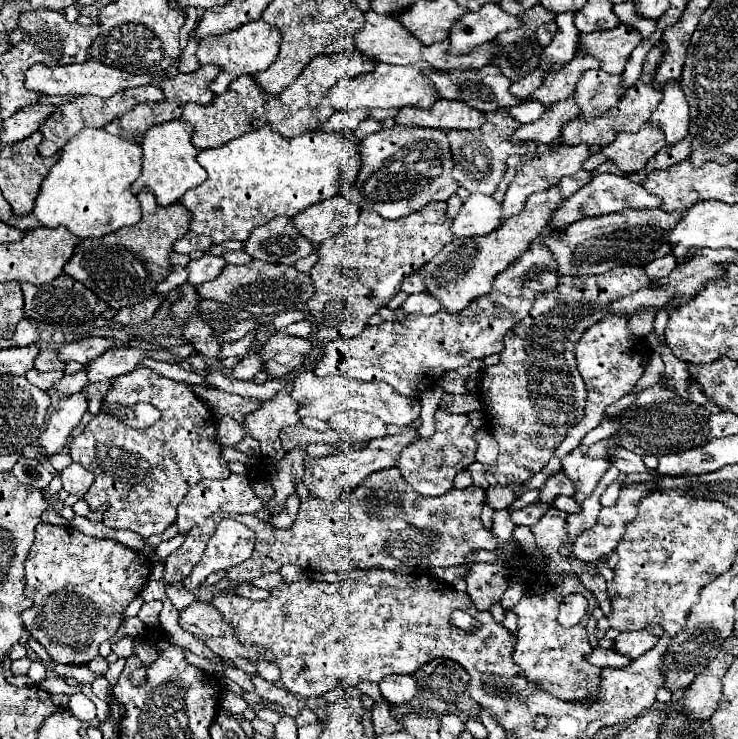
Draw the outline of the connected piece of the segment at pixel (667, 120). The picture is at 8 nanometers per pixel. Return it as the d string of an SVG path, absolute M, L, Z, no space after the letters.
M667 82L663 86L663 100L651 114L649 122L665 132L667 146L673 146L687 136L689 110L687 110L687 98L679 88L679 82Z

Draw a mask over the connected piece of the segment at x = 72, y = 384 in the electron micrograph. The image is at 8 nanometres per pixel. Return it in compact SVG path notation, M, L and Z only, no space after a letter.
M83 368L79 372L75 372L75 374L65 374L63 380L59 380L55 384L53 390L59 392L59 394L63 394L63 396L71 396L71 394L81 392L87 384L89 384L89 378L87 378L87 370Z

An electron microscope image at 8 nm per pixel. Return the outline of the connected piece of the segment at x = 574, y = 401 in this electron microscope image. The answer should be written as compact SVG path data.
M617 266L607 274L599 276L579 276L579 278L561 278L559 286L553 292L539 294L535 304L521 322L517 322L503 338L505 350L499 354L499 362L495 366L485 368L481 374L479 386L479 402L483 406L485 422L489 432L495 434L499 442L499 458L493 470L493 476L501 486L517 486L513 488L515 498L523 494L523 484L552 458L555 447L567 436L567 426L575 424L583 410L583 390L579 380L579 370L575 364L575 344L581 334L591 328L595 322L609 316L609 304L631 296L633 292L647 288L651 284L643 266Z

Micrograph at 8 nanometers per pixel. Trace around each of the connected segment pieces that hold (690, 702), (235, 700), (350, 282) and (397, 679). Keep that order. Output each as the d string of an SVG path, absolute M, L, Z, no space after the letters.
M695 678L691 682L685 700L683 700L683 712L689 718L707 720L715 712L715 706L719 706L721 698L721 678Z
M227 692L227 694L221 698L221 708L227 710L227 712L231 712L231 714L243 714L243 712L249 708L249 704L247 704L241 696L237 696L237 694L233 694L233 692Z
M447 202L409 214L407 218L385 220L375 212L363 210L357 226L345 228L319 248L319 260L311 268L315 296L307 302L317 322L317 344L325 346L335 338L355 338L367 326L369 318L401 290L403 278L431 262L443 246L453 240L451 220L447 218Z
M387 676L379 688L389 702L411 702L417 696L417 680L413 676Z

